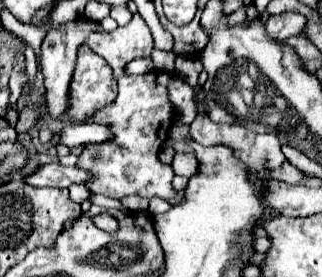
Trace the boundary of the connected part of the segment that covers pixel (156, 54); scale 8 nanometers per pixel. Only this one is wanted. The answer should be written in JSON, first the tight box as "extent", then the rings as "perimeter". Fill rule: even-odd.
{"extent":[151,48,175,73],"perimeter":[[[154,48],[151,53],[151,58],[154,62],[155,68],[158,70],[166,70],[170,73],[175,70],[175,54]]]}

